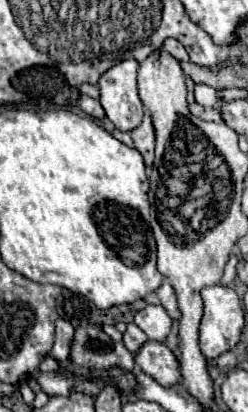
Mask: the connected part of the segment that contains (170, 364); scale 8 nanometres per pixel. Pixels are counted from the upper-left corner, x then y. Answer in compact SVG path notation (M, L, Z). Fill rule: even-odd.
M160 341L144 343L144 347L140 347L140 351L136 355L136 363L146 375L150 375L162 387L172 387L180 379L178 359Z

